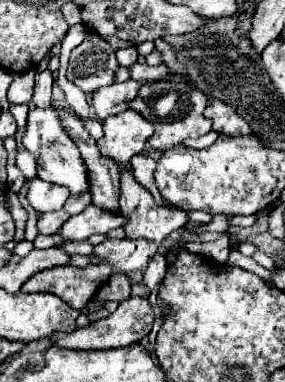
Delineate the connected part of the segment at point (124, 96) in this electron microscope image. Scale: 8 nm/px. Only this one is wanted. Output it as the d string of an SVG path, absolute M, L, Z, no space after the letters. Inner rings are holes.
M126 80L122 84L112 84L112 86L106 86L106 88L98 88L92 94L94 112L104 120L108 116L114 116L114 114L120 114L120 112L128 110L128 104L138 96L138 90L144 84L150 84L150 82L148 80L142 80L142 82Z

